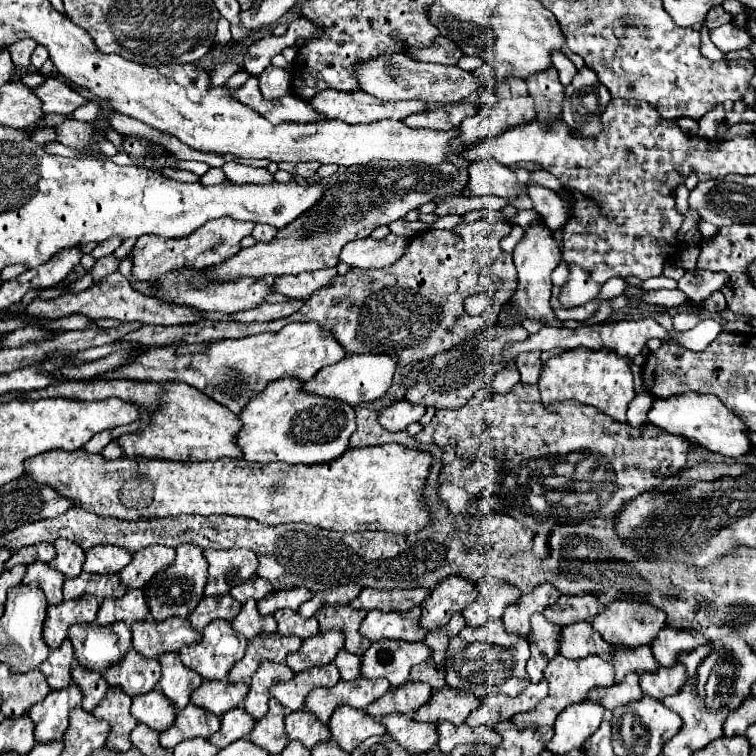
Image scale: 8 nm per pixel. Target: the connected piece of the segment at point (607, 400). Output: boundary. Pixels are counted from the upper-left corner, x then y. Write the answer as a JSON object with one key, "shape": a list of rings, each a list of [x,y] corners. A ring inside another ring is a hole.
{"shape":[[[585,347],[569,349],[559,357],[551,357],[541,371],[539,377],[539,391],[543,405],[549,407],[553,401],[561,399],[575,399],[583,405],[593,405],[601,413],[611,415],[617,421],[625,421],[625,411],[629,401],[635,397],[633,389],[633,373],[631,373],[631,359],[619,357],[613,349],[599,349],[591,351]]]}

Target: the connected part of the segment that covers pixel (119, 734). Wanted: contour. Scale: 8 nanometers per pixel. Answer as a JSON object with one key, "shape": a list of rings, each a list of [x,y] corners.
{"shape":[[[109,687],[105,699],[95,707],[93,715],[103,719],[111,725],[111,733],[107,737],[107,747],[111,751],[127,751],[131,747],[131,731],[135,729],[137,721],[129,713],[131,697],[121,687]]]}

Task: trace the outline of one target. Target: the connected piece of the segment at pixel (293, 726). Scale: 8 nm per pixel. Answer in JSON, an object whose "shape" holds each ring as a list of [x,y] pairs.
{"shape":[[[299,709],[295,713],[289,713],[285,717],[285,727],[287,727],[287,735],[289,739],[297,739],[301,741],[307,749],[315,747],[317,743],[329,741],[331,739],[331,731],[327,725],[323,725],[311,711],[307,709]]]}

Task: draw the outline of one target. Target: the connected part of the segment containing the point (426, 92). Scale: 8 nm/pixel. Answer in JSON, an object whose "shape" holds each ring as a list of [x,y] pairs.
{"shape":[[[401,53],[383,55],[381,59],[361,63],[357,69],[357,77],[361,89],[377,99],[385,101],[403,101],[403,99],[421,99],[425,103],[457,103],[467,99],[473,91],[477,91],[483,81],[477,79],[471,71],[463,71],[457,65],[437,65],[437,63],[419,63]]]}

